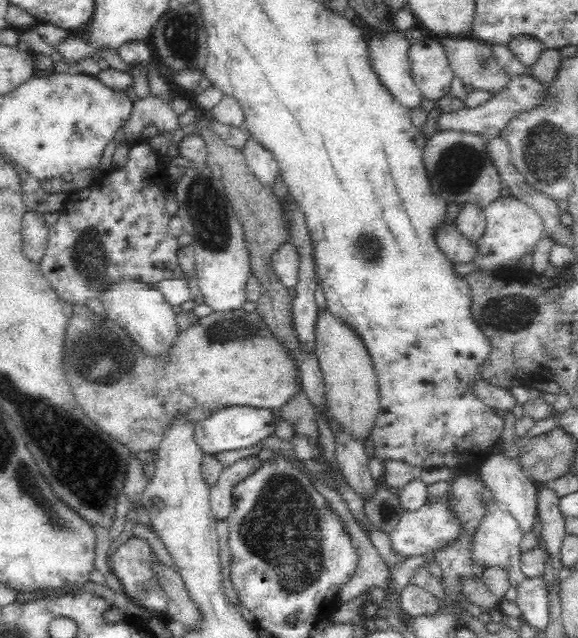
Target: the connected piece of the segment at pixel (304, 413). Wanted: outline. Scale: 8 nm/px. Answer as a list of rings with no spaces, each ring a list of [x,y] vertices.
[[[303,388],[276,413],[291,424],[294,432],[304,434],[311,442],[318,444],[317,413]]]

